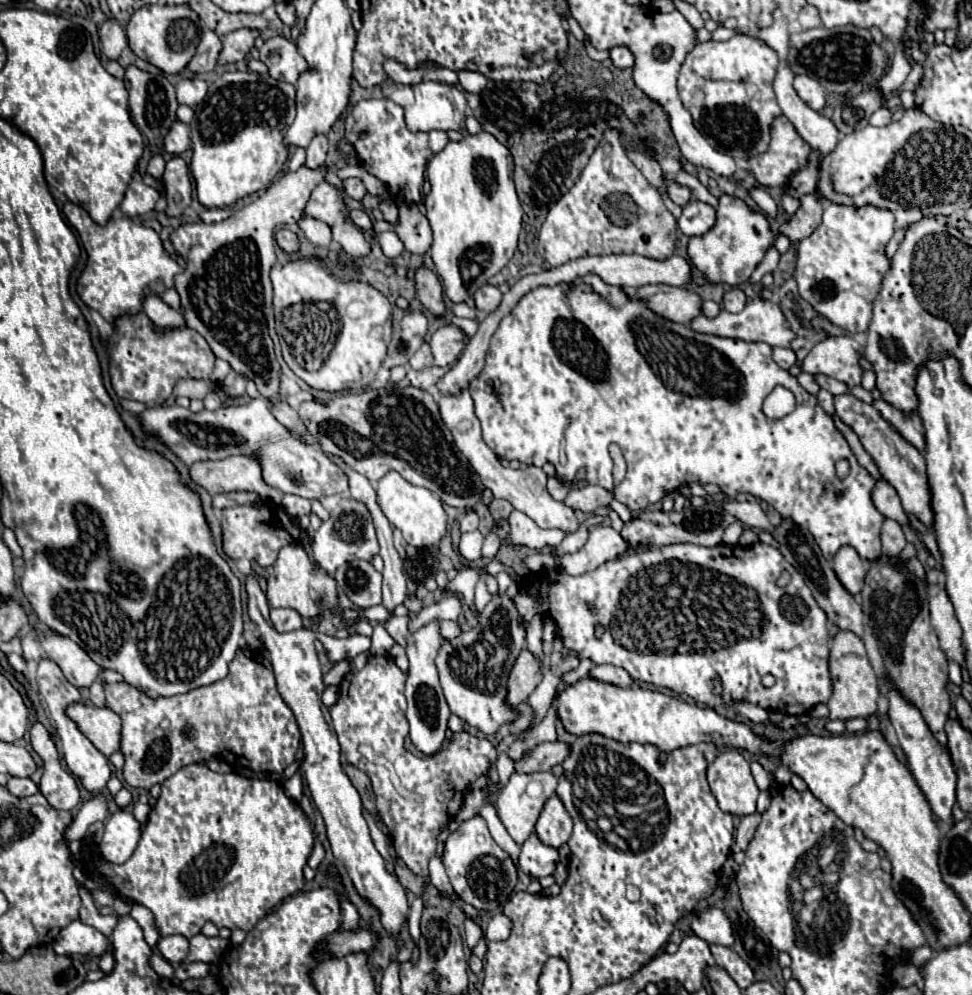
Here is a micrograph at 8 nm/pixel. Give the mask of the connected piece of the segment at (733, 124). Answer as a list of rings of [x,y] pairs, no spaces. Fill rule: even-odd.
[[[734,35],[724,43],[696,43],[688,53],[678,75],[678,93],[684,107],[692,113],[694,125],[714,149],[732,155],[736,161],[766,151],[770,123],[780,115],[772,89],[778,63],[772,47],[750,35]],[[716,81],[750,81],[750,85],[716,85]]]

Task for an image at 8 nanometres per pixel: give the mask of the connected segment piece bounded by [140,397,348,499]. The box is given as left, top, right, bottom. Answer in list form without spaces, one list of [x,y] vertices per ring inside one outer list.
[[[262,397],[252,399],[242,407],[220,407],[216,411],[202,409],[192,413],[186,407],[154,407],[140,413],[148,433],[160,437],[186,465],[208,459],[224,459],[230,455],[252,455],[264,465],[266,483],[282,493],[294,493],[306,499],[320,499],[348,491],[346,473],[330,461],[320,449],[300,443],[284,425],[280,425],[266,407]]]

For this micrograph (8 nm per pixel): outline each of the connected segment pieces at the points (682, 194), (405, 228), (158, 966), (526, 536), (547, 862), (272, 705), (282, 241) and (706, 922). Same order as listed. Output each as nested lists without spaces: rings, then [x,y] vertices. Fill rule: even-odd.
[[[670,183],[670,185],[668,185],[668,195],[670,195],[670,199],[672,199],[676,205],[680,205],[680,207],[684,207],[684,205],[692,199],[690,189],[688,189],[686,185],[680,185],[680,183]]]
[[[400,205],[400,223],[396,227],[386,223],[386,229],[392,229],[402,239],[406,251],[424,255],[432,245],[432,231],[428,219],[418,213],[416,205]]]
[[[152,953],[150,955],[150,965],[152,965],[152,969],[160,975],[160,977],[166,977],[166,979],[172,979],[172,975],[174,975],[174,969],[172,969],[172,965],[162,957],[162,955],[156,955],[156,953]]]
[[[512,511],[508,522],[510,524],[510,537],[508,537],[510,545],[526,545],[530,549],[540,551],[546,545],[548,547],[560,545],[564,537],[568,535],[562,529],[540,529],[528,515],[520,511]]]
[[[532,833],[522,849],[520,849],[520,857],[518,857],[520,869],[530,875],[530,877],[546,877],[552,875],[558,863],[558,851],[550,845],[544,845],[536,833]]]
[[[248,645],[238,649],[224,679],[184,695],[150,699],[124,681],[106,683],[104,691],[106,707],[122,719],[122,777],[134,789],[150,789],[156,783],[164,783],[178,769],[190,763],[210,761],[222,753],[230,755],[238,767],[256,773],[282,773],[294,763],[300,749],[300,729],[288,705],[280,701],[280,693],[276,693],[272,663],[264,651],[260,653]],[[186,725],[194,725],[190,735],[184,735]]]
[[[280,229],[280,231],[276,233],[276,241],[278,241],[278,245],[280,245],[286,253],[292,253],[292,251],[298,249],[298,237],[296,237],[296,233],[290,233],[288,229]]]
[[[710,905],[702,911],[696,911],[690,921],[690,927],[692,927],[694,935],[704,939],[706,943],[730,947],[734,941],[730,919],[724,915],[722,909],[714,907],[714,905]]]

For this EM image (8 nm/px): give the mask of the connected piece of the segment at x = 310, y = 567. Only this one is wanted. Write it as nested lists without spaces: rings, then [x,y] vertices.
[[[288,545],[278,553],[278,559],[270,571],[268,577],[268,603],[270,607],[292,607],[296,609],[302,617],[322,617],[324,611],[336,611],[338,609],[338,595],[340,589],[336,585],[336,579],[320,569],[320,565],[312,563],[308,553],[300,545]]]

